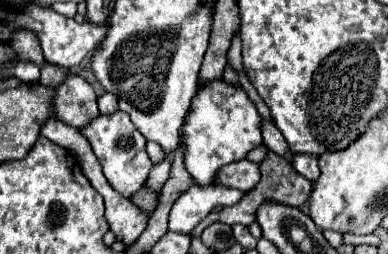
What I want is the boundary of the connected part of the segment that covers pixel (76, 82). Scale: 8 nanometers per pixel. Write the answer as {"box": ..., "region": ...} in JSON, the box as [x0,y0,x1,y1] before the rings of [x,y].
{"box":[52,76,100,128],"region":[[[68,76],[54,92],[52,112],[64,124],[82,128],[100,114],[94,88],[80,76]]]}

